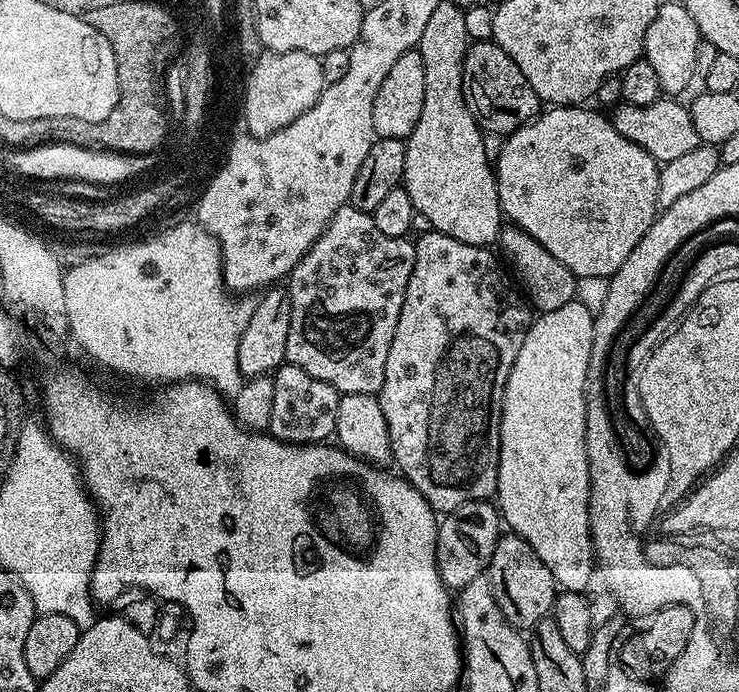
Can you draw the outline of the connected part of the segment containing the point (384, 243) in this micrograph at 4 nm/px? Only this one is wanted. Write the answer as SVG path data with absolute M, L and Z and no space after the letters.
M345 206L339 208L330 218L326 230L310 246L308 253L294 266L294 270L286 277L286 287L290 298L290 334L286 334L286 354L285 361L294 366L302 366L306 374L314 374L314 378L322 378L322 382L330 382L337 392L343 394L376 394L379 393L384 381L384 371L386 370L386 354L390 352L390 342L394 338L394 330L398 326L398 314L402 314L402 302L406 298L406 282L410 282L410 270L414 270L414 254L416 253L415 243L411 239L399 236L390 238L390 234L382 234L378 226L374 226L374 218L371 214Z

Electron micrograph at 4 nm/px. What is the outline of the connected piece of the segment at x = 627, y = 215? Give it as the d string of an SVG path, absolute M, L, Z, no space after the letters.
M552 106L541 111L536 119L523 124L518 130L508 133L503 137L500 153L494 158L494 171L497 184L497 198L500 199L500 209L513 225L525 231L531 238L536 239L558 261L562 262L566 269L570 270L577 278L582 276L606 276L611 278L614 273L630 258L630 250L642 242L642 234L650 230L658 215L658 174L660 164L642 146L630 142L630 138L622 138L618 130L612 128L611 119L607 115L599 116L591 112L588 106Z

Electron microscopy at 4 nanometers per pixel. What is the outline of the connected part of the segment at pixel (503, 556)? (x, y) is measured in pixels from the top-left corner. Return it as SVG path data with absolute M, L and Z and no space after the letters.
M500 536L494 546L494 554L490 558L486 575L494 590L496 605L514 627L531 630L539 620L545 619L551 613L558 591L556 579L550 574L550 570L546 570L546 562L542 562L542 558L534 554L534 550L521 536Z

